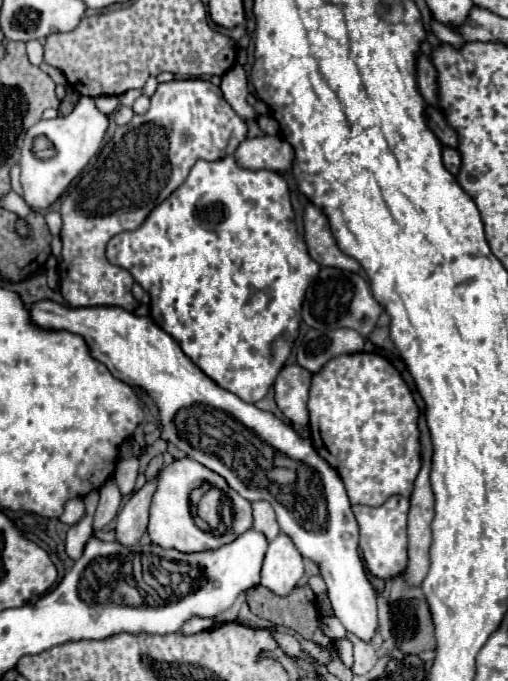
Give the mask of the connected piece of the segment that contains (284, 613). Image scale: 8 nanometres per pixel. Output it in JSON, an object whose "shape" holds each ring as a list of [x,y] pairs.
{"shape":[[[297,586],[289,596],[275,596],[271,590],[261,590],[255,596],[255,588],[251,588],[247,592],[247,604],[259,618],[313,638],[311,634],[319,630],[319,610],[305,588],[309,586]]]}

